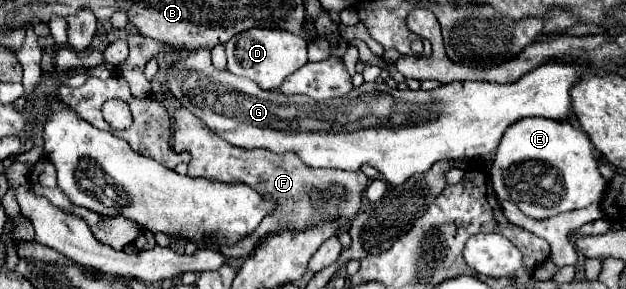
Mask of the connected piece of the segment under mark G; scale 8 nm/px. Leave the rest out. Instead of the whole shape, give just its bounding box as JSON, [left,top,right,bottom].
[167,49,593,185]

